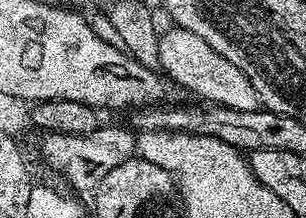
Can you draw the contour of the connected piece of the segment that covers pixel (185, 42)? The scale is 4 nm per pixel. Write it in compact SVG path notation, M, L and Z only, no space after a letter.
M169 27L166 33L164 30L160 34L158 57L160 72L181 86L186 94L194 93L197 96L194 98L202 102L222 105L235 111L258 108L257 92L255 87L251 87L247 75L243 75L235 63L227 63L227 59L220 57L210 45L199 39L199 35L186 29Z

